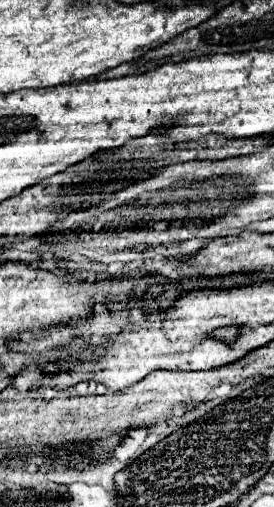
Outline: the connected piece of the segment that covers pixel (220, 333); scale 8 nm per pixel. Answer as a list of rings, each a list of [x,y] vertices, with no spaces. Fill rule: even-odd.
[[[222,328],[222,330],[216,330],[214,332],[214,338],[216,340],[222,340],[226,344],[232,344],[238,336],[240,336],[240,330],[238,328]]]

